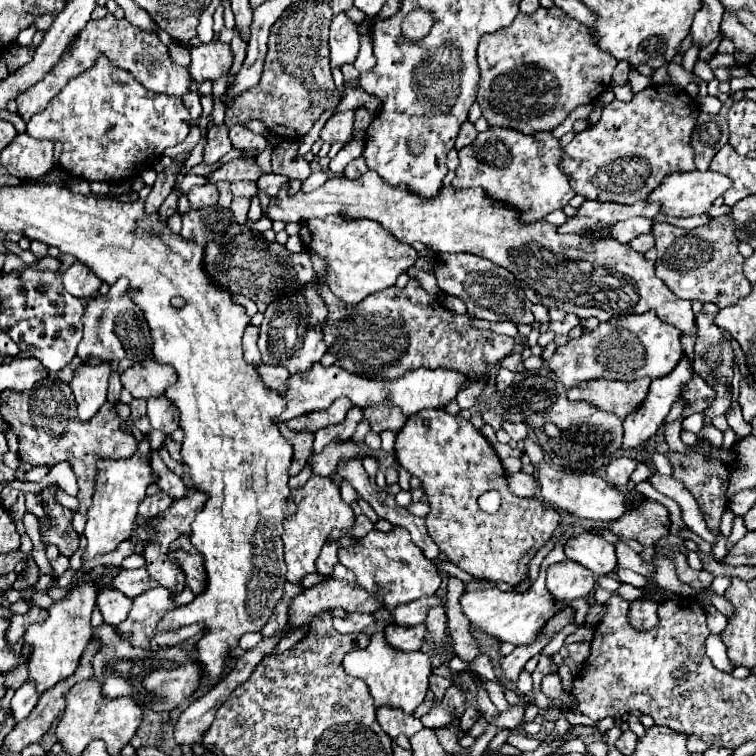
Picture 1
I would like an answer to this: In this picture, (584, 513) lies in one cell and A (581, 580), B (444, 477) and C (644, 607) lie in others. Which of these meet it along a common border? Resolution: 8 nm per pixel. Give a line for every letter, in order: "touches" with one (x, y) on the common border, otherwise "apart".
A: apart
B: touches (550, 504)
C: apart

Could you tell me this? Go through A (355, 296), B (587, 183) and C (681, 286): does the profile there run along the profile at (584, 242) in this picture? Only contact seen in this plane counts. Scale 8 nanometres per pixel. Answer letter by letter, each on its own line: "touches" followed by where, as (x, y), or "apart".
A: touches (364, 218)
B: apart
C: touches (669, 287)

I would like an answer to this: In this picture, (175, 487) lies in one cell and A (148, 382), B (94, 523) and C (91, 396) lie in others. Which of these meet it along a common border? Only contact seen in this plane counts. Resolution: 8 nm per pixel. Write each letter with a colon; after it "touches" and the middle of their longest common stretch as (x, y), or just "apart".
A: apart
B: touches (152, 469)
C: apart

